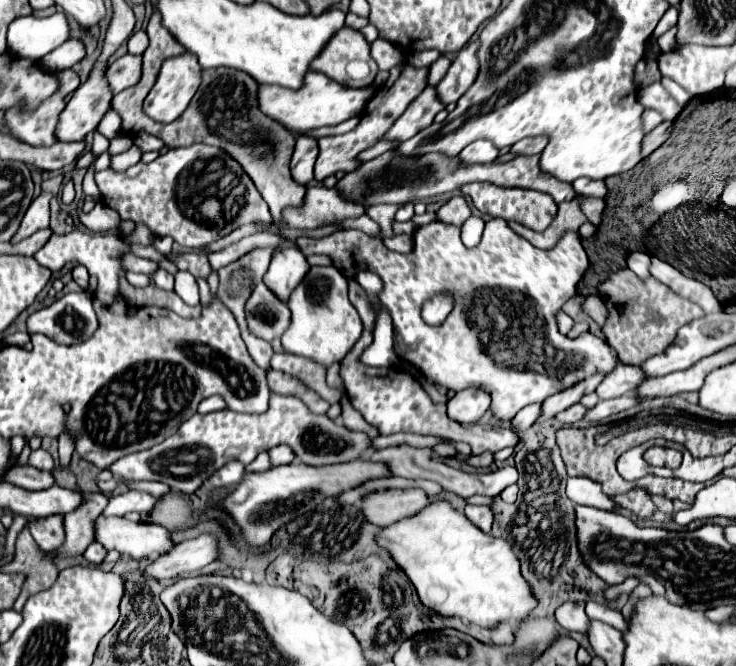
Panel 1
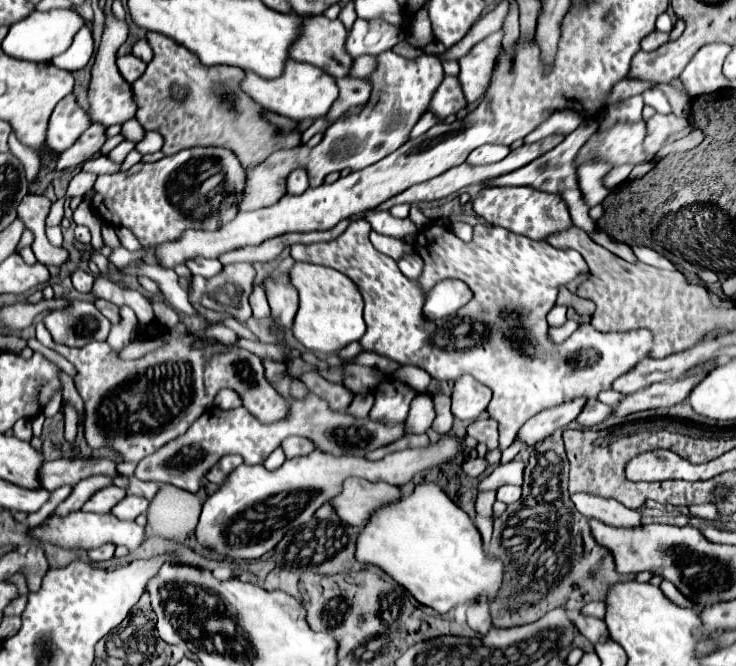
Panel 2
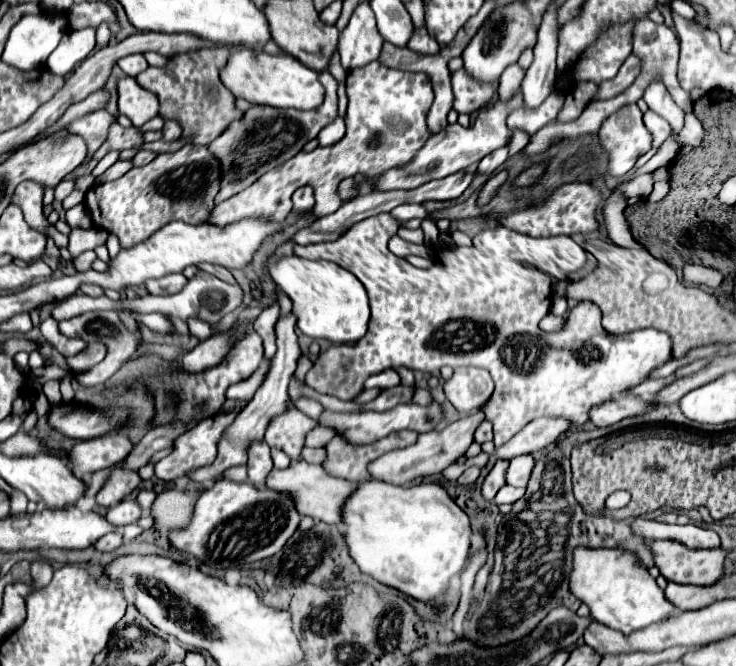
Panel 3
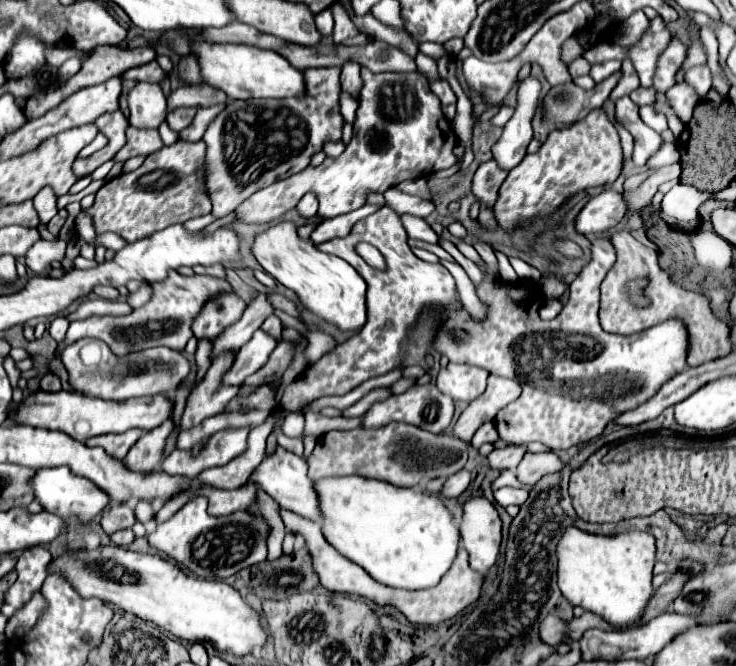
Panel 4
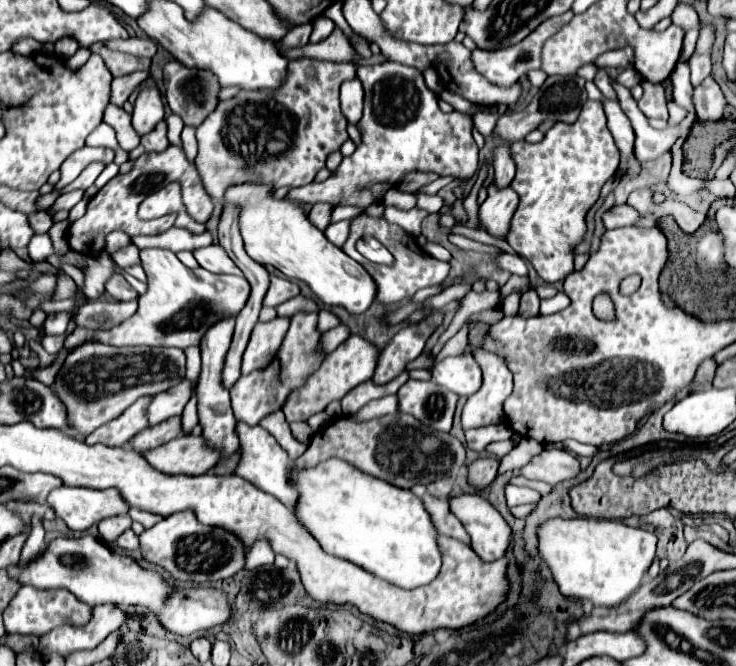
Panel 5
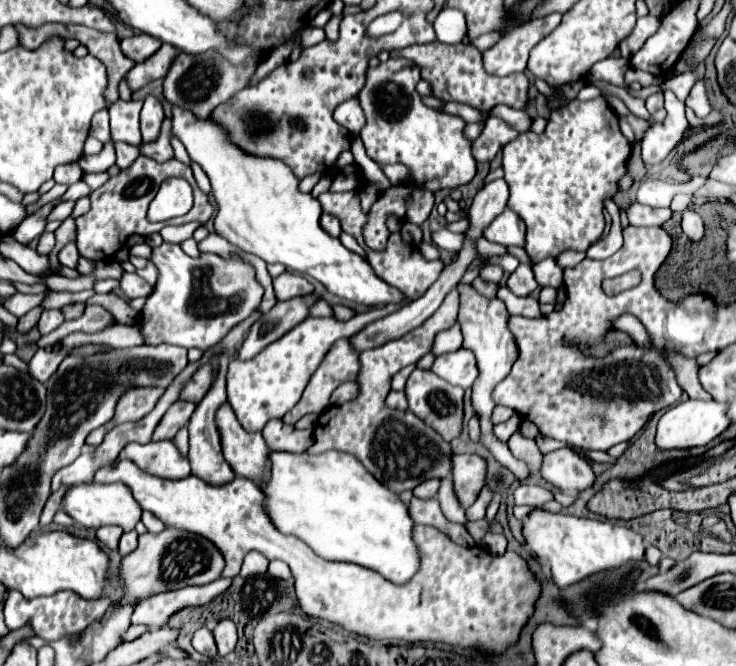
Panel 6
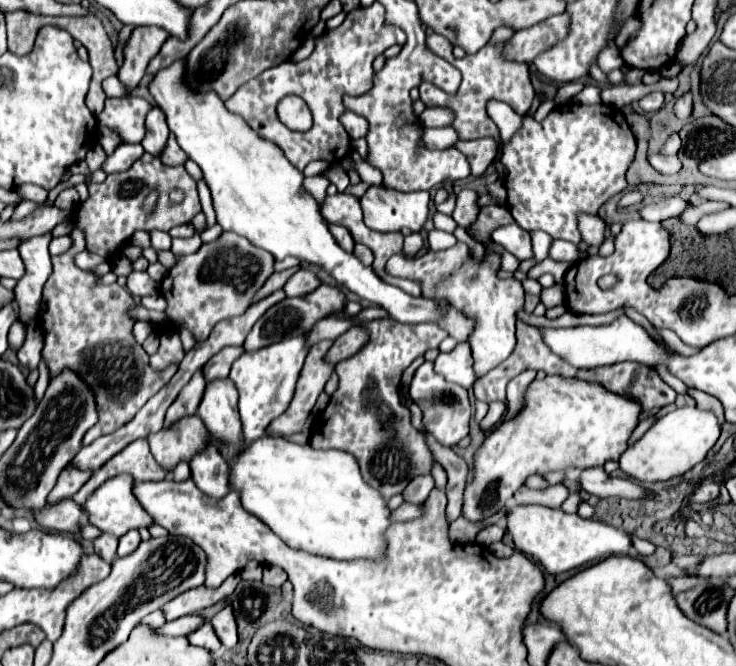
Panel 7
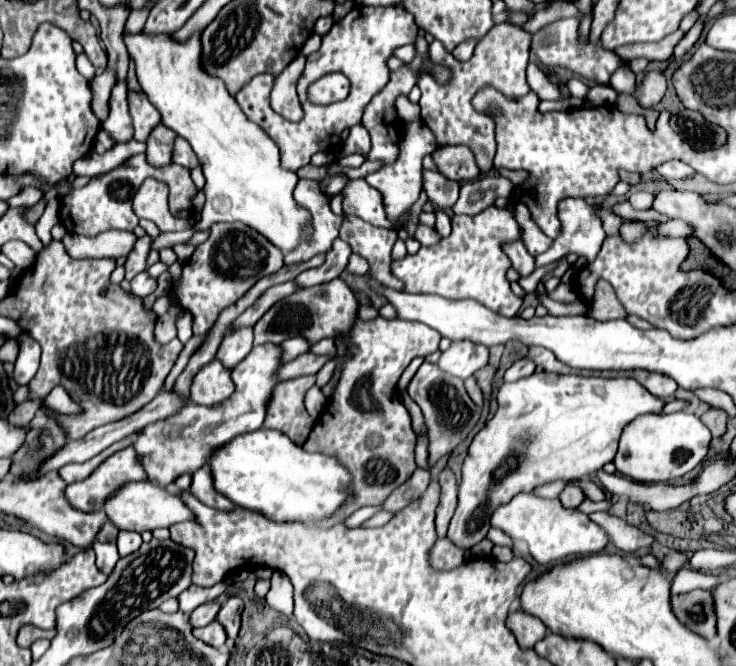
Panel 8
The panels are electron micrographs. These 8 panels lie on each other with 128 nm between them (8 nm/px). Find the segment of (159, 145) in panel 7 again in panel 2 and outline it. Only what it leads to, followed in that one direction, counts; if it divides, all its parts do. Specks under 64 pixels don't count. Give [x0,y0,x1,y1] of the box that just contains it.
[88,14,136,126]

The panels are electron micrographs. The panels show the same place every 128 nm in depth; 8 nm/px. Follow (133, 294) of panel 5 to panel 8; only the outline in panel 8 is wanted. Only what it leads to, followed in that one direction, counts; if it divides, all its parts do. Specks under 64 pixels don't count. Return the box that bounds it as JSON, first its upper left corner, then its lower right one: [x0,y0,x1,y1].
[130,272,156,298]

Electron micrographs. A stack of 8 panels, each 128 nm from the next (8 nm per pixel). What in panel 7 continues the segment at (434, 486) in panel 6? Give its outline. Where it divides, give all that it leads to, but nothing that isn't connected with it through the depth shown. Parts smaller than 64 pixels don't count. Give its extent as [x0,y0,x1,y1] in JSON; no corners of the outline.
[402,474,434,504]

